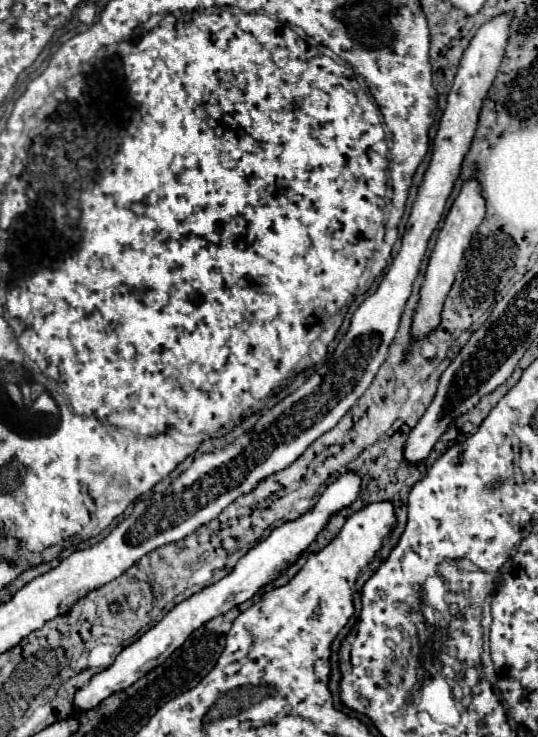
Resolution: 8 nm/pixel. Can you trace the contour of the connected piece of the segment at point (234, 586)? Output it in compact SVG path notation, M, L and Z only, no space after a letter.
M354 471L342 473L334 483L330 483L324 489L324 493L320 495L320 499L316 501L316 505L308 513L304 513L302 517L298 517L294 521L288 521L288 523L282 523L280 527L276 527L264 541L260 541L244 557L240 557L240 561L236 563L236 567L234 567L234 571L230 575L226 575L218 583L202 589L200 593L192 595L190 599L178 603L148 633L144 633L132 645L124 647L120 651L120 655L116 657L116 661L108 669L96 673L90 679L90 683L76 693L74 705L78 705L78 709L90 709L90 705L98 705L100 701L104 701L112 693L130 687L140 677L144 677L146 673L150 673L150 669L162 665L186 641L186 637L194 629L202 627L206 621L210 621L210 619L214 619L214 617L230 611L232 607L236 607L236 605L252 599L264 585L268 585L274 579L278 579L282 575L282 571L288 565L292 565L310 547L310 543L316 539L316 535L328 525L328 521L332 519L332 515L336 515L338 511L350 507L356 501L356 497L360 493L360 485L362 485L362 479L360 479L358 473L354 473Z

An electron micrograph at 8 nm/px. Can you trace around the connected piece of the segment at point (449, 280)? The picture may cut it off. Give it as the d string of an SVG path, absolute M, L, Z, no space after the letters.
M470 177L468 181L464 181L458 197L452 203L452 209L444 221L444 227L438 233L438 241L436 247L430 255L428 261L428 269L426 269L426 279L424 285L420 289L420 301L418 301L418 313L414 313L414 325L412 325L412 337L422 337L426 333L430 333L430 329L434 329L434 325L438 325L438 313L442 309L442 301L446 299L450 285L454 283L454 275L458 271L458 265L464 257L466 247L470 245L472 235L476 233L478 225L482 223L486 213L486 203L484 197L480 193L480 183L476 177Z

